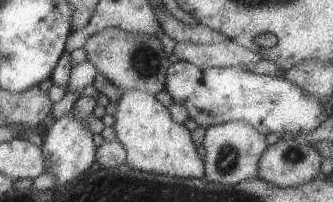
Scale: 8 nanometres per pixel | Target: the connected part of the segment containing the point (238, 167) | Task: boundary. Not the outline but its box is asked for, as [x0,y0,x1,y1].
[202,121,265,186]

